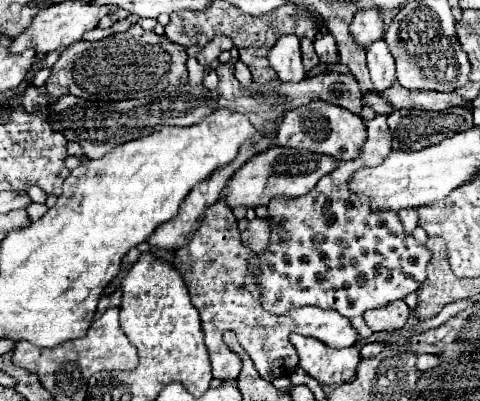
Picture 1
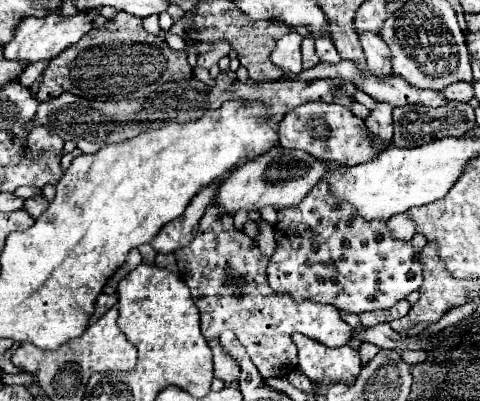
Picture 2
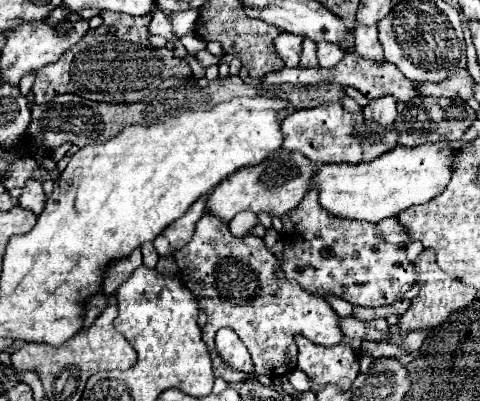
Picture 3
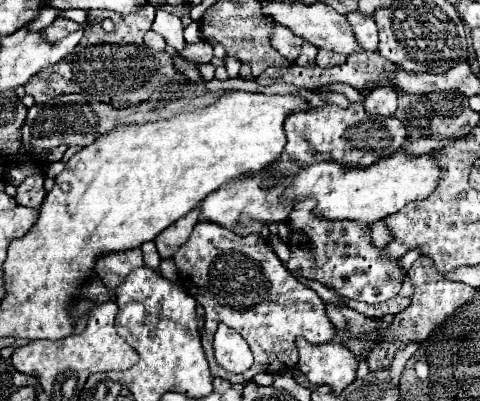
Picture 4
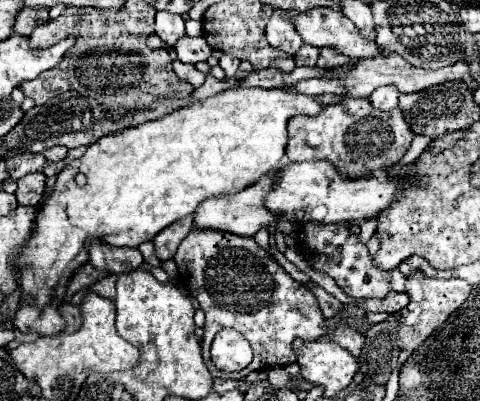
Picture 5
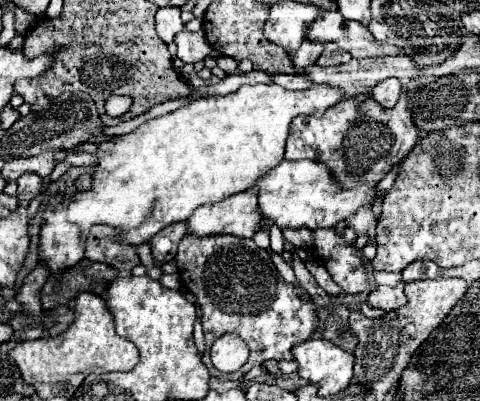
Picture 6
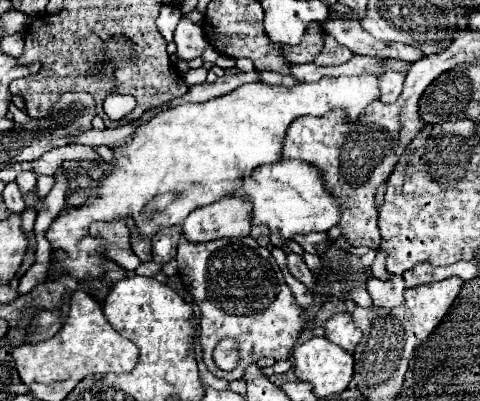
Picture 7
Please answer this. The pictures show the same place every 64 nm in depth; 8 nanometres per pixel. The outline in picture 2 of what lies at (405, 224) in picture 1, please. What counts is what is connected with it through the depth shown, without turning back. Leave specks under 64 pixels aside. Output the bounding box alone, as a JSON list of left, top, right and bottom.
[386,214,416,240]

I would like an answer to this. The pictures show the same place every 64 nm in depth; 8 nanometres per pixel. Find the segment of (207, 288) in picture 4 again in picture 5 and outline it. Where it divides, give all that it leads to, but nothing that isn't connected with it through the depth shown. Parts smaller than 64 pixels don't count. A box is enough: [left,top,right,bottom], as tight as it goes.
[174,230,326,378]

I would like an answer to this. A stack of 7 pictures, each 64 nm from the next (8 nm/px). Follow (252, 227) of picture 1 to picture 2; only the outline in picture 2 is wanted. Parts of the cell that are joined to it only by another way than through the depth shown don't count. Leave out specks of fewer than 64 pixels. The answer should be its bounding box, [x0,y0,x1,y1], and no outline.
[256,222,276,256]

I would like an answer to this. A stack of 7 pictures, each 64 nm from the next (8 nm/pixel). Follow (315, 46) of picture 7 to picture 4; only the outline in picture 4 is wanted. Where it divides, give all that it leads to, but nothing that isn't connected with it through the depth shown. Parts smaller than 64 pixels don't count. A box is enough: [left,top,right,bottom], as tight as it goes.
[296,42,318,66]

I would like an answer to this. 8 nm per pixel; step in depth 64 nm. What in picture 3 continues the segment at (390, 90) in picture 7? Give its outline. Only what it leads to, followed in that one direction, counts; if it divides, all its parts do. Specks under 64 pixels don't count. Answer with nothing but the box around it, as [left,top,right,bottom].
[362,96,396,126]

